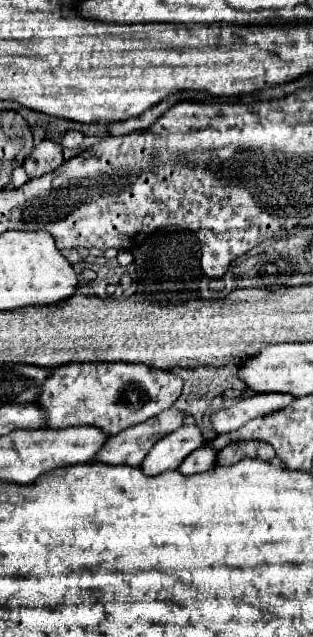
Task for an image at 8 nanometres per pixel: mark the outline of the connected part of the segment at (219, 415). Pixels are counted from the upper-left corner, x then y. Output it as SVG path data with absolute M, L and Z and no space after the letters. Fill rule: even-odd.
M254 394L252 398L240 400L230 408L216 408L210 412L212 426L218 434L242 428L246 422L282 410L292 402L288 394Z

